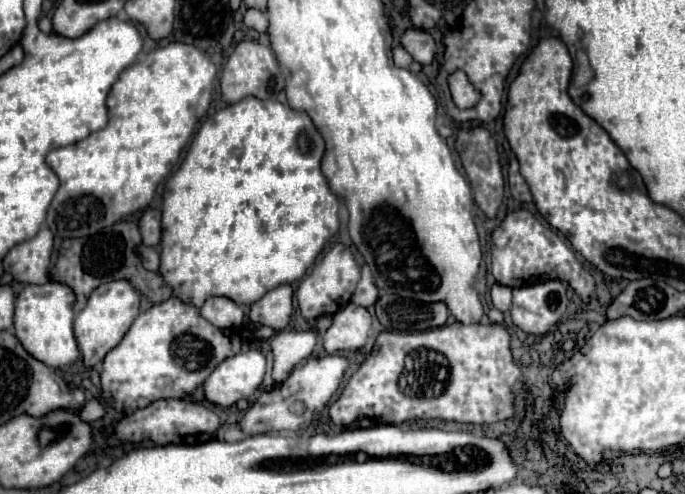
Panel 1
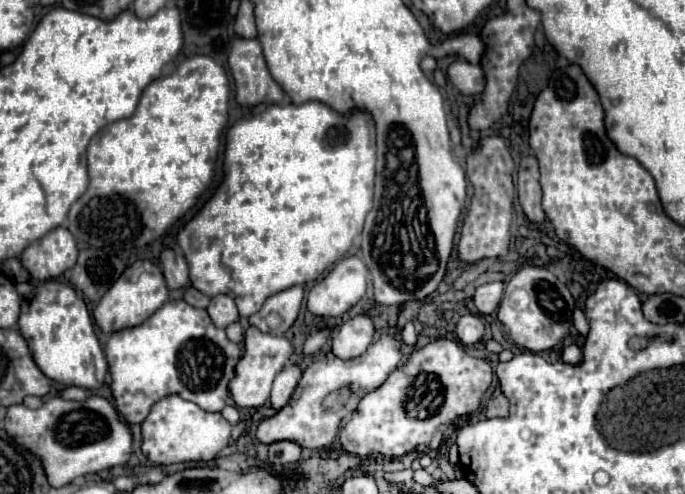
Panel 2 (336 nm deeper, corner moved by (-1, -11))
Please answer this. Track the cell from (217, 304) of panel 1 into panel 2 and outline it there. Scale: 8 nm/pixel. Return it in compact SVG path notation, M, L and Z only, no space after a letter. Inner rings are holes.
M215 295L211 297L211 303L207 307L207 313L211 315L211 321L217 327L227 327L229 323L239 321L239 313L235 307L235 301L229 295Z

